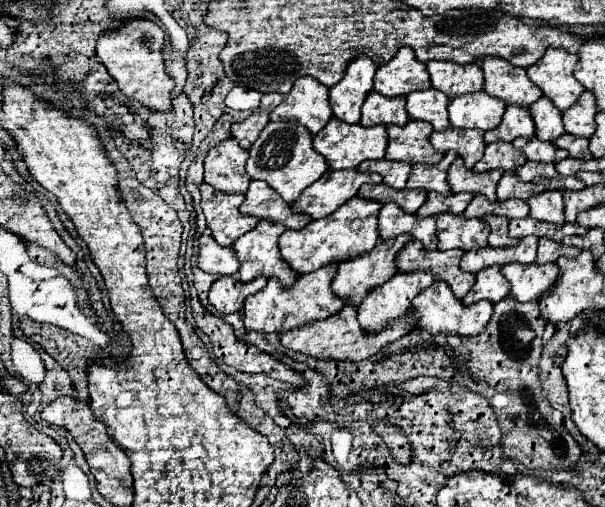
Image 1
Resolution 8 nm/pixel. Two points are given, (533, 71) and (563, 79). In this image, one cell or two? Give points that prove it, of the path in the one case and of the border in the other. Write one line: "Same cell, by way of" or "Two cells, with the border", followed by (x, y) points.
Same cell, by way of (554, 79)

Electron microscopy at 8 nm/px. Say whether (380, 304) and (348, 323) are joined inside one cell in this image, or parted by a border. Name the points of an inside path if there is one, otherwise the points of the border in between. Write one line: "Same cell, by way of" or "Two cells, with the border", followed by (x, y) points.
Two cells, with the border (358, 307), (357, 317), (360, 326), (370, 334), (381, 332), (392, 320), (403, 316), (411, 309)

